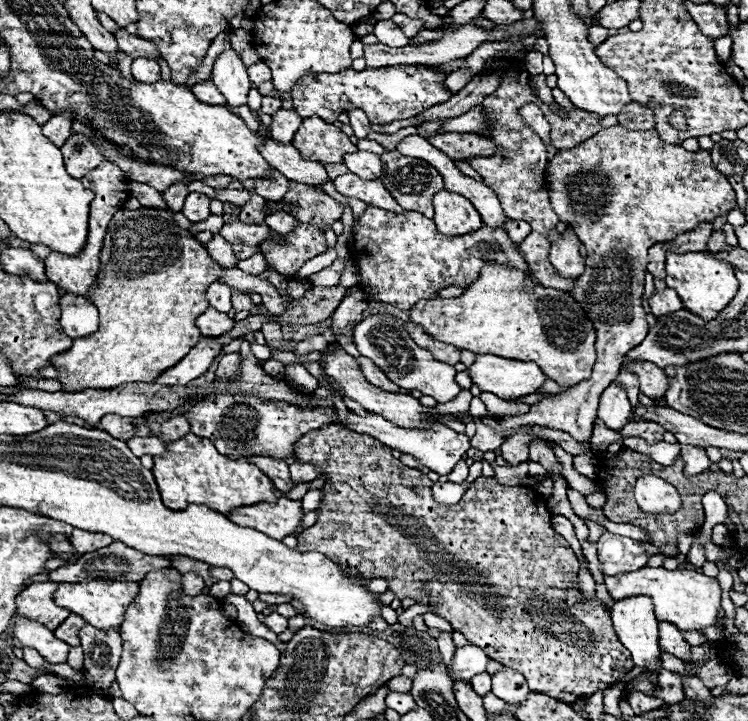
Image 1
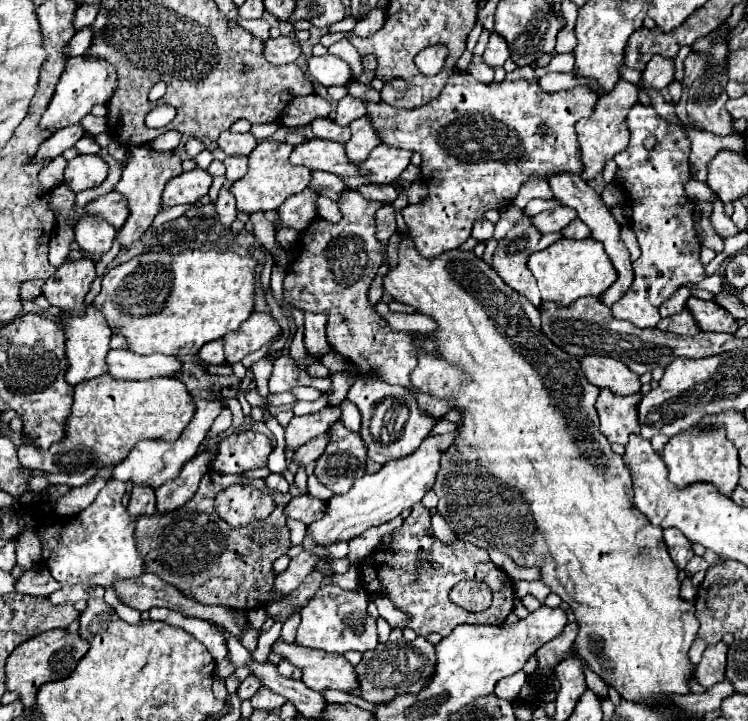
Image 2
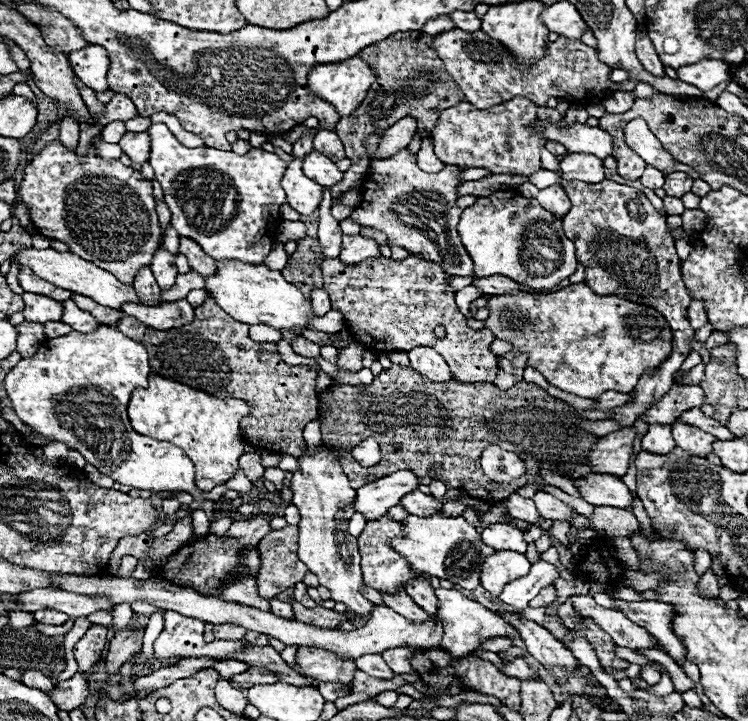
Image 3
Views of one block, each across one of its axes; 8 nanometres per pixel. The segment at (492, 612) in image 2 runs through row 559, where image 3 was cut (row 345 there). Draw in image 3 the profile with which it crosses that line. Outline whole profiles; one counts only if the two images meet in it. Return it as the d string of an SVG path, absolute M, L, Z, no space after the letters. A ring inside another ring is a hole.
M410 256L402 262L392 262L390 258L382 258L380 262L364 262L364 266L356 266L352 270L350 266L344 266L338 258L326 258L322 262L322 278L324 288L330 294L332 308L340 310L346 320L346 328L358 336L354 340L362 342L372 352L408 352L416 346L432 346L436 348L444 360L448 362L454 380L458 382L492 382L496 376L496 354L490 352L492 344L492 332L490 330L472 330L466 326L464 314L458 310L454 302L454 290L446 282L444 270L432 262L424 262L422 258ZM444 326L446 336L436 338L434 328Z

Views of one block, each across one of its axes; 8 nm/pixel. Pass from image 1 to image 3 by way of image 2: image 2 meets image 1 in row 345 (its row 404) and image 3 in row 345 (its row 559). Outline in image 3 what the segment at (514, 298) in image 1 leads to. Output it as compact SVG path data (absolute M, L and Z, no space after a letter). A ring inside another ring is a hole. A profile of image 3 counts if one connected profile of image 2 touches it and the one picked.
M586 282L570 284L548 294L518 292L488 296L486 308L490 310L490 316L484 322L496 340L510 342L514 354L528 354L526 366L538 370L548 384L582 398L598 398L606 390L634 390L640 376L656 368L672 350L672 332L660 312L618 296L598 296Z

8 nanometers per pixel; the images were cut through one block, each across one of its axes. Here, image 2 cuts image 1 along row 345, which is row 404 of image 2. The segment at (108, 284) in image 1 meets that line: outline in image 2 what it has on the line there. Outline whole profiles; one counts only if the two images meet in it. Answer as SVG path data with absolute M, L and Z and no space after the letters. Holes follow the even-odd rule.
M102 374L74 388L74 404L66 420L66 430L68 426L70 430L64 440L52 444L48 452L36 452L32 444L22 444L18 458L24 468L40 468L54 474L80 474L88 468L112 468L124 460L140 440L162 438L174 442L194 414L196 404L192 396L184 382L176 378L130 382Z

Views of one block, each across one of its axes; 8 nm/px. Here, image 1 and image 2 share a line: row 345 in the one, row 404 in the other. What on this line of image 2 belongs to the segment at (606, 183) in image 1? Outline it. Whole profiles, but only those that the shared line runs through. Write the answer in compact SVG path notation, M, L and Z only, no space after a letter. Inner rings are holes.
M608 388L600 390L596 410L600 416L600 432L618 444L628 444L630 434L640 432L638 420L638 404L642 400L642 392L630 396L616 396L608 392Z

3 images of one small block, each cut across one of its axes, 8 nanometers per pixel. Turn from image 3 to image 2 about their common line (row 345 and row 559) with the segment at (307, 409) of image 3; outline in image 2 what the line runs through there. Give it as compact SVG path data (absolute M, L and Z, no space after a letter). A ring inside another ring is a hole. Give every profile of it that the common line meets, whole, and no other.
M208 472L196 494L192 496L192 500L184 506L178 508L176 512L170 512L166 516L160 514L152 514L146 518L136 520L136 548L138 554L144 558L144 570L150 574L156 574L158 578L166 580L168 584L176 586L180 592L184 592L184 596L192 596L196 602L200 604L212 604L212 606L226 606L226 608L234 608L234 610L252 610L258 606L268 604L270 600L278 600L278 596L270 596L270 588L272 588L272 562L276 558L280 558L282 554L288 552L290 548L290 530L286 526L286 516L284 516L284 506L292 500L290 494L282 494L276 490L270 490L272 498L276 500L276 508L274 512L262 520L260 524L248 524L248 528L238 528L236 532L232 532L214 512L214 496L222 490L228 488L228 484L236 484L238 476L230 480L228 474L214 474Z

